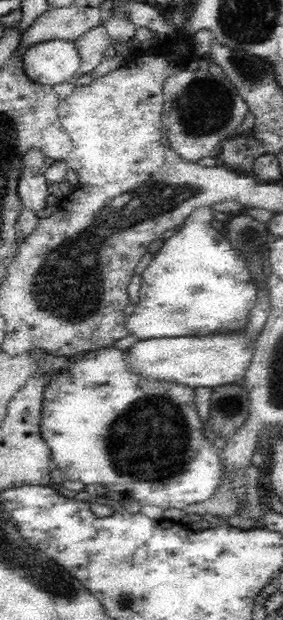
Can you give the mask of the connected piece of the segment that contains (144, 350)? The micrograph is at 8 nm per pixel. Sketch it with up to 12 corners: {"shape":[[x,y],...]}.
{"shape":[[243,332],[141,339],[126,369],[147,382],[243,380]]}

